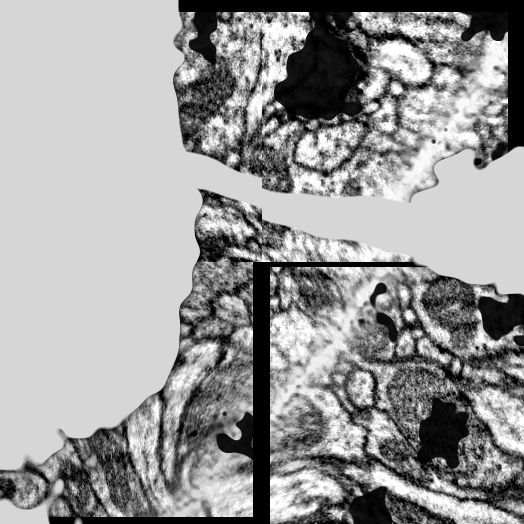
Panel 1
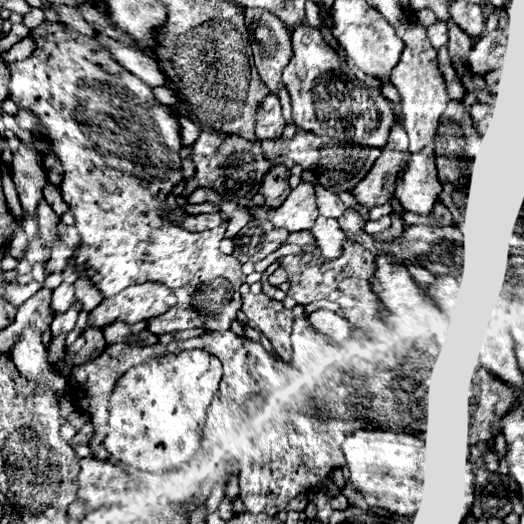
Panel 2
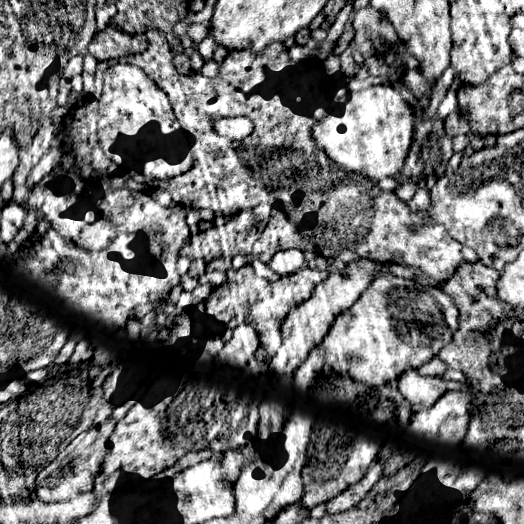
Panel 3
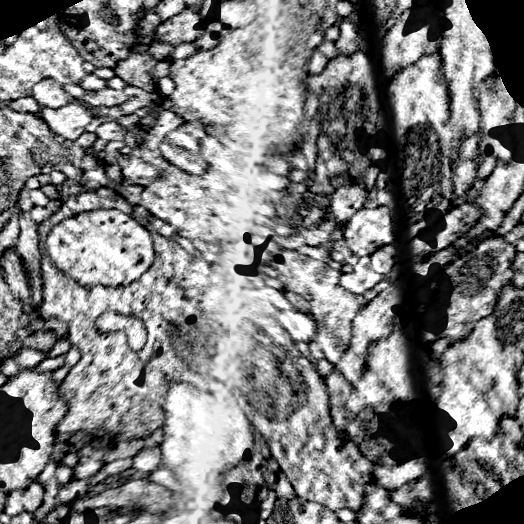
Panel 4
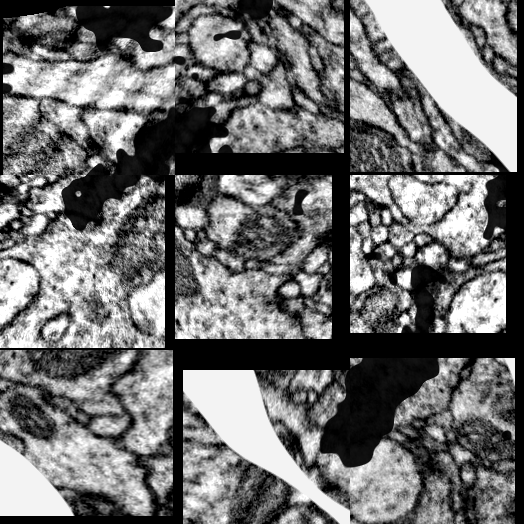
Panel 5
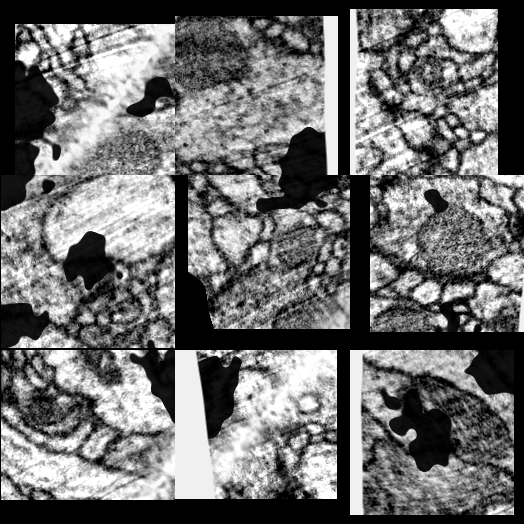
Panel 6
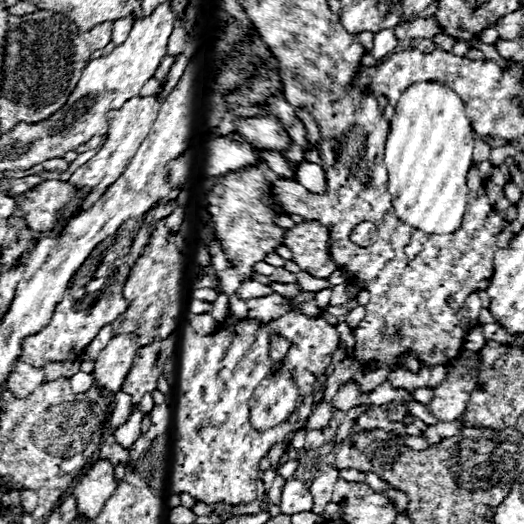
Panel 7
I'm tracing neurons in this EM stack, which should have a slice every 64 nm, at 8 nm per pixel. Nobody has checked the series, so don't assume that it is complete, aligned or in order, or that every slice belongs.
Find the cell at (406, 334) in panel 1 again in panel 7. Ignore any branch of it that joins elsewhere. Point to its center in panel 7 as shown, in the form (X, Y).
(123, 408)

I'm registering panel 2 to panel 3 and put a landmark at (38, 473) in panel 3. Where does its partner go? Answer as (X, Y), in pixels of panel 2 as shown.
(244, 26)

